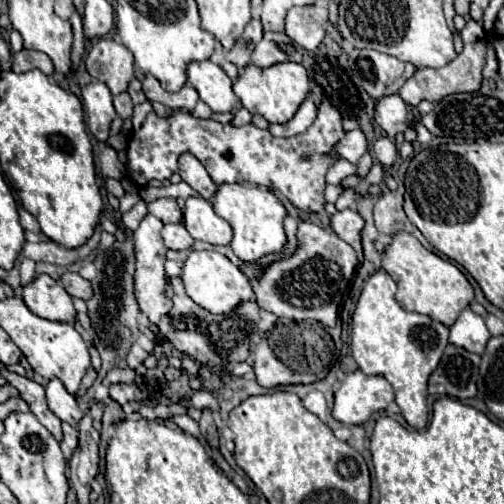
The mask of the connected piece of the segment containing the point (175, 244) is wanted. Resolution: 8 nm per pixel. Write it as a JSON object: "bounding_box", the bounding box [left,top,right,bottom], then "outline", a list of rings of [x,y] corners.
{"bounding_box":[161,224,195,250],"outline":[[[165,224],[161,236],[165,240],[165,246],[171,250],[187,250],[195,242],[181,224]]]}

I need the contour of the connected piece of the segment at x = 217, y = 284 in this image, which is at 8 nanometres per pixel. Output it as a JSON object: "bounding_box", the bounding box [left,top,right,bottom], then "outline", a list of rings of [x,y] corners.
{"bounding_box":[181,250,255,314],"outline":[[[195,250],[195,252],[191,252],[185,260],[185,264],[183,264],[181,280],[185,284],[187,296],[211,314],[233,312],[239,302],[251,300],[255,296],[249,282],[247,282],[247,276],[235,264],[231,264],[227,256],[223,256],[215,250]]]}

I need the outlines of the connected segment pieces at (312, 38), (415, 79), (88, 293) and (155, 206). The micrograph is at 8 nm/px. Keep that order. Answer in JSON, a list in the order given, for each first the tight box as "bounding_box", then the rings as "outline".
[{"bounding_box":[285,4,327,50],"outline":[[[319,4],[295,6],[285,16],[285,32],[291,40],[301,44],[305,50],[315,50],[327,26],[327,8]]]},{"bounding_box":[399,16,485,106],"outline":[[[455,16],[455,28],[461,30],[461,38],[465,44],[463,52],[443,68],[437,68],[437,70],[419,68],[399,90],[399,96],[407,104],[417,106],[421,100],[435,102],[435,100],[443,100],[443,96],[449,96],[455,92],[477,92],[479,90],[481,70],[485,64],[485,30],[475,20],[467,20],[467,26],[465,26],[465,18],[461,18],[461,16]]]},{"bounding_box":[61,272,93,300],"outline":[[[65,272],[61,276],[61,286],[75,298],[83,298],[83,300],[89,300],[93,296],[93,290],[91,290],[91,282],[81,278],[77,272]]]},{"bounding_box":[147,198,181,222],"outline":[[[159,198],[153,202],[147,202],[149,214],[157,216],[161,222],[179,222],[181,220],[181,208],[175,198]]]}]

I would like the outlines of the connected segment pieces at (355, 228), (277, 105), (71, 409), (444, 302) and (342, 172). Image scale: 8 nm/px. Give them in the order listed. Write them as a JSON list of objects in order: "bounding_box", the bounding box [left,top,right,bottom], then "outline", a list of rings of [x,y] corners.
[{"bounding_box":[331,210,364,264],"outline":[[[341,210],[331,216],[331,228],[333,232],[351,244],[351,248],[357,252],[357,258],[361,264],[364,261],[363,248],[361,243],[361,228],[363,228],[363,218],[355,210]]]},{"bounding_box":[233,62,309,124],"outline":[[[297,62],[273,64],[271,68],[255,68],[255,64],[249,64],[239,72],[239,78],[233,82],[233,92],[241,98],[241,104],[249,112],[259,112],[273,124],[283,124],[291,120],[299,104],[309,96],[309,78],[307,70]]]},{"bounding_box":[45,378,83,426],"outline":[[[51,378],[45,386],[45,396],[47,396],[47,404],[49,410],[61,418],[63,422],[69,422],[71,426],[77,426],[79,420],[83,418],[81,408],[77,406],[77,400],[73,394],[69,394],[63,388],[63,382],[59,378]]]},{"bounding_box":[381,232,473,326],"outline":[[[409,232],[393,234],[391,244],[383,252],[381,268],[395,280],[397,302],[401,308],[431,316],[433,320],[439,320],[445,326],[453,326],[461,310],[465,310],[473,300],[473,288],[463,276],[463,272],[451,262],[423,248],[421,242]]]},{"bounding_box":[327,160,357,184],"outline":[[[337,160],[331,168],[329,168],[329,172],[327,172],[327,182],[329,184],[339,184],[343,178],[347,178],[347,176],[351,176],[351,174],[355,174],[357,172],[357,168],[351,164],[351,162],[347,162],[347,160]]]}]

